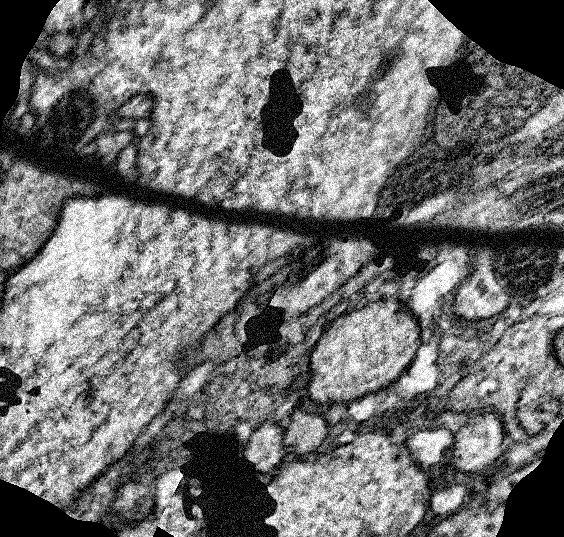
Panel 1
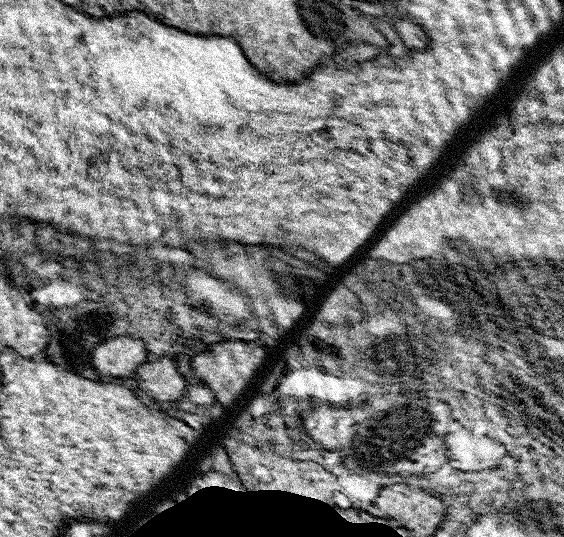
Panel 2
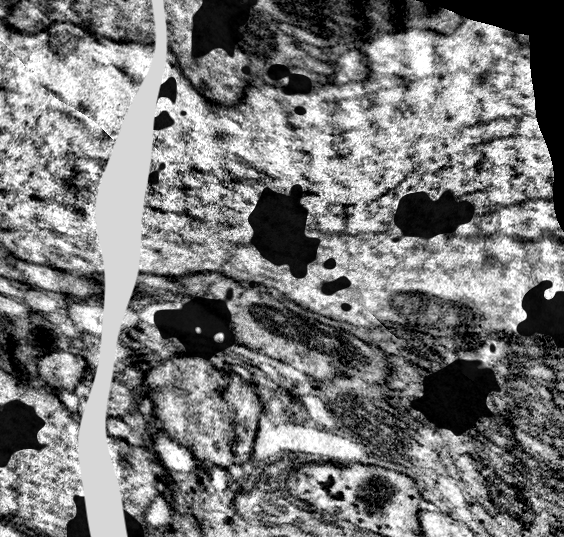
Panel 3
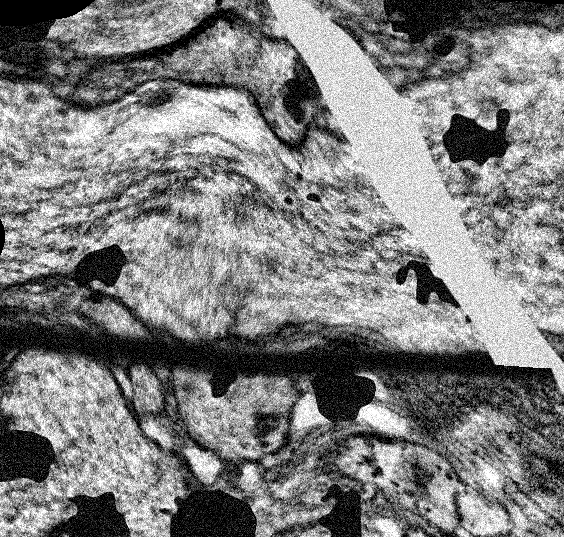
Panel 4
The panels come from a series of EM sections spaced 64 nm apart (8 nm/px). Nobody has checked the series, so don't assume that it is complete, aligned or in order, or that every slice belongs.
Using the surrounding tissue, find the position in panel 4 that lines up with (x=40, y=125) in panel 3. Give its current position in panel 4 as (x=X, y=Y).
(x=115, y=158)

